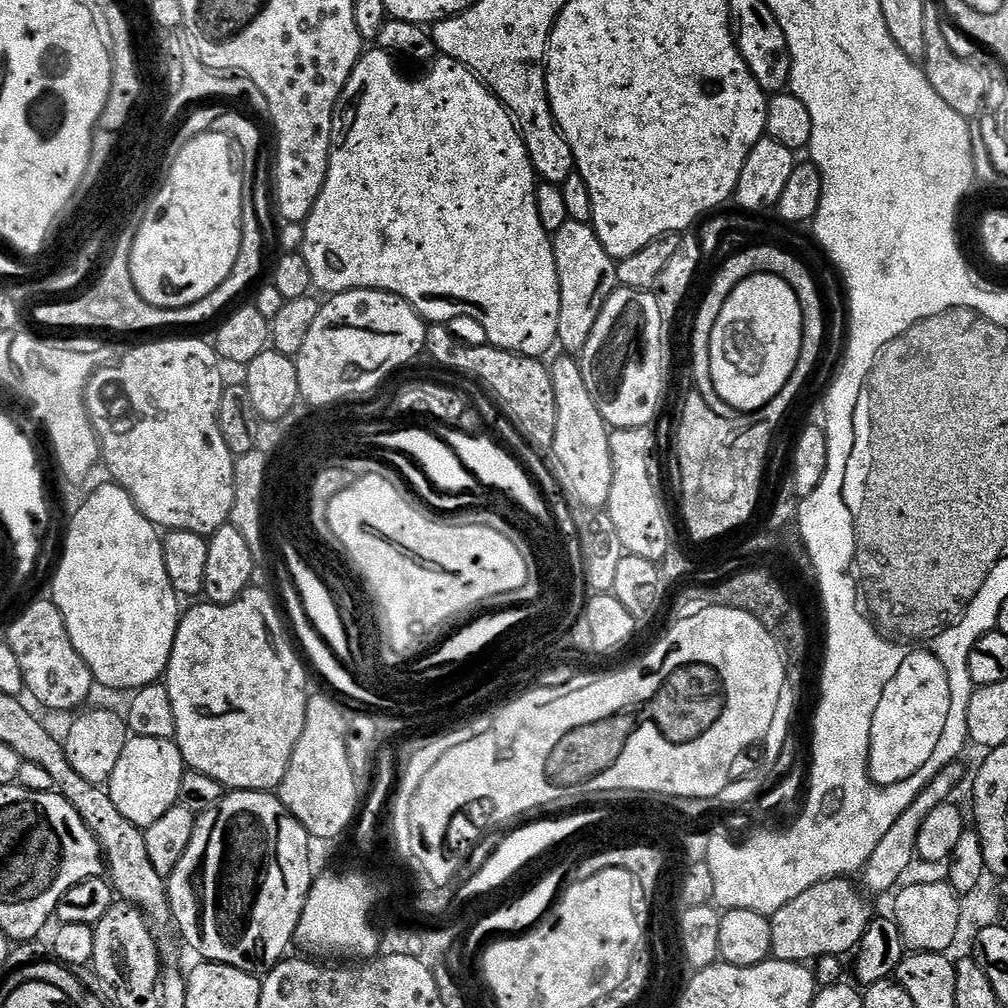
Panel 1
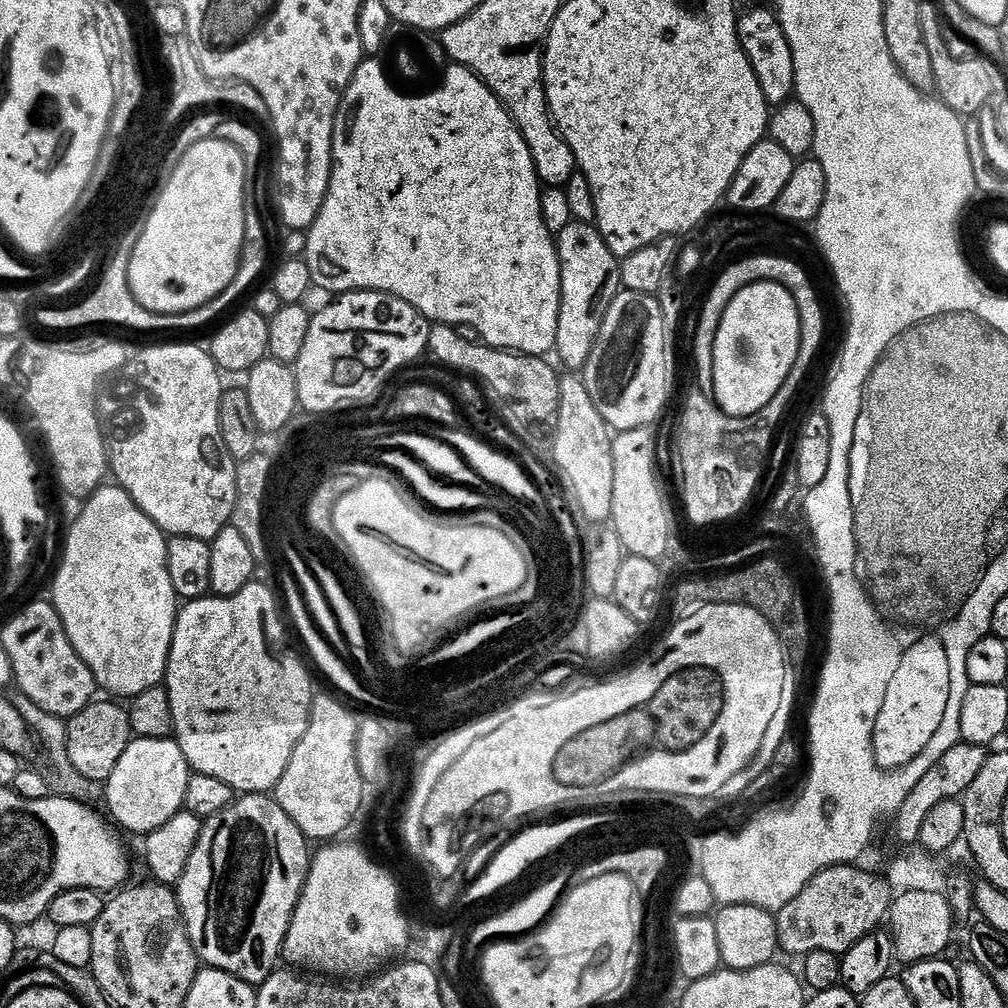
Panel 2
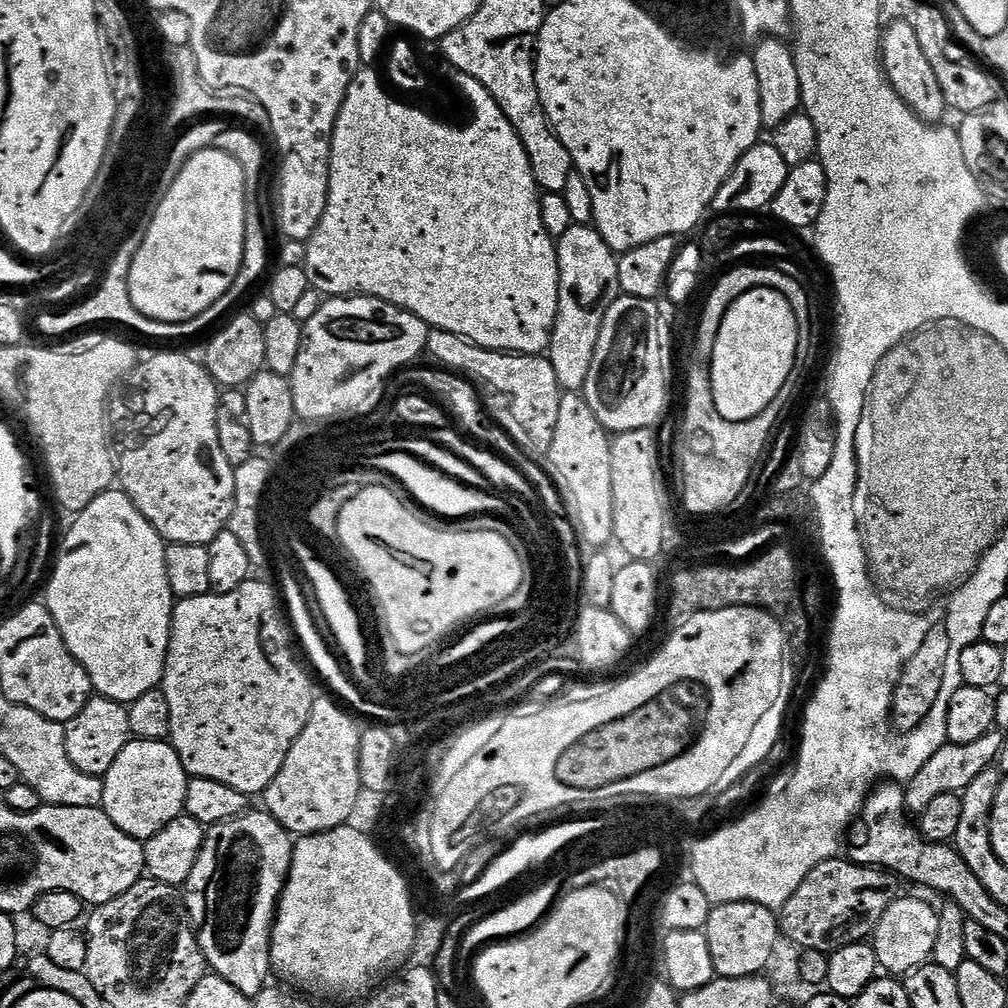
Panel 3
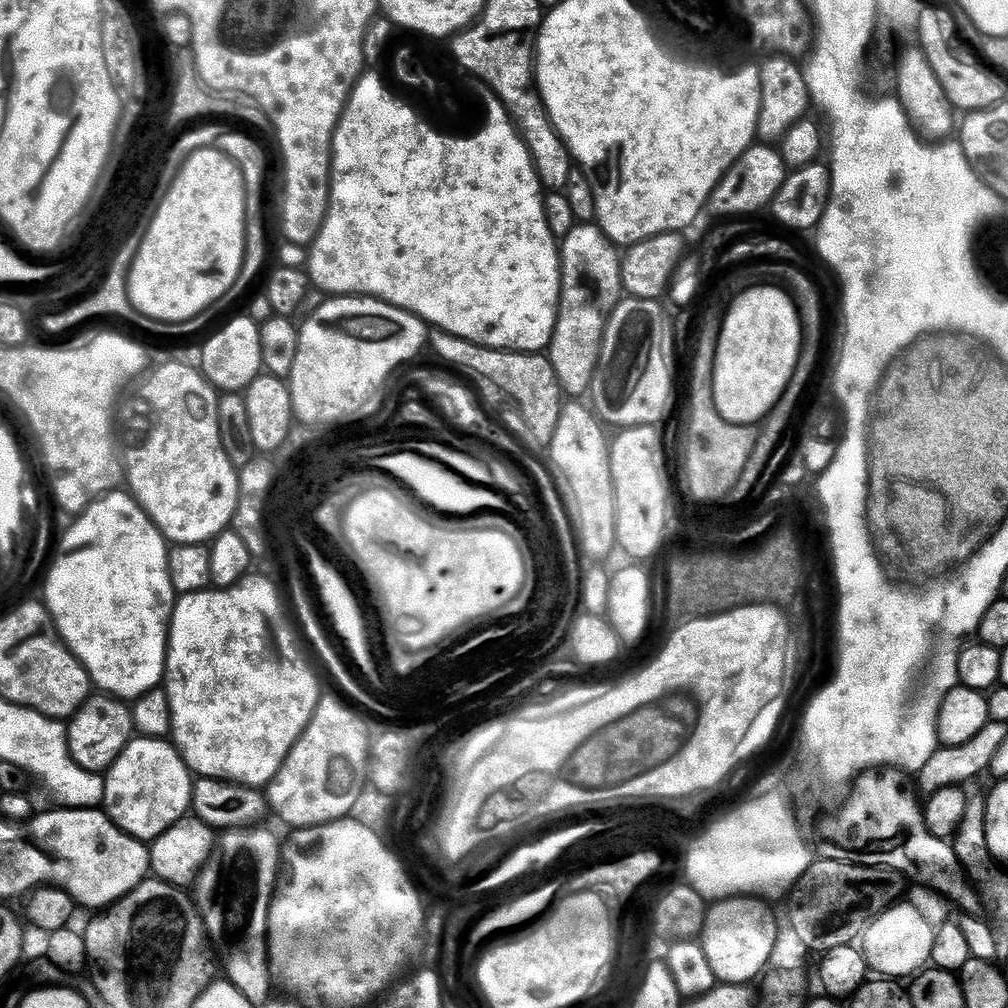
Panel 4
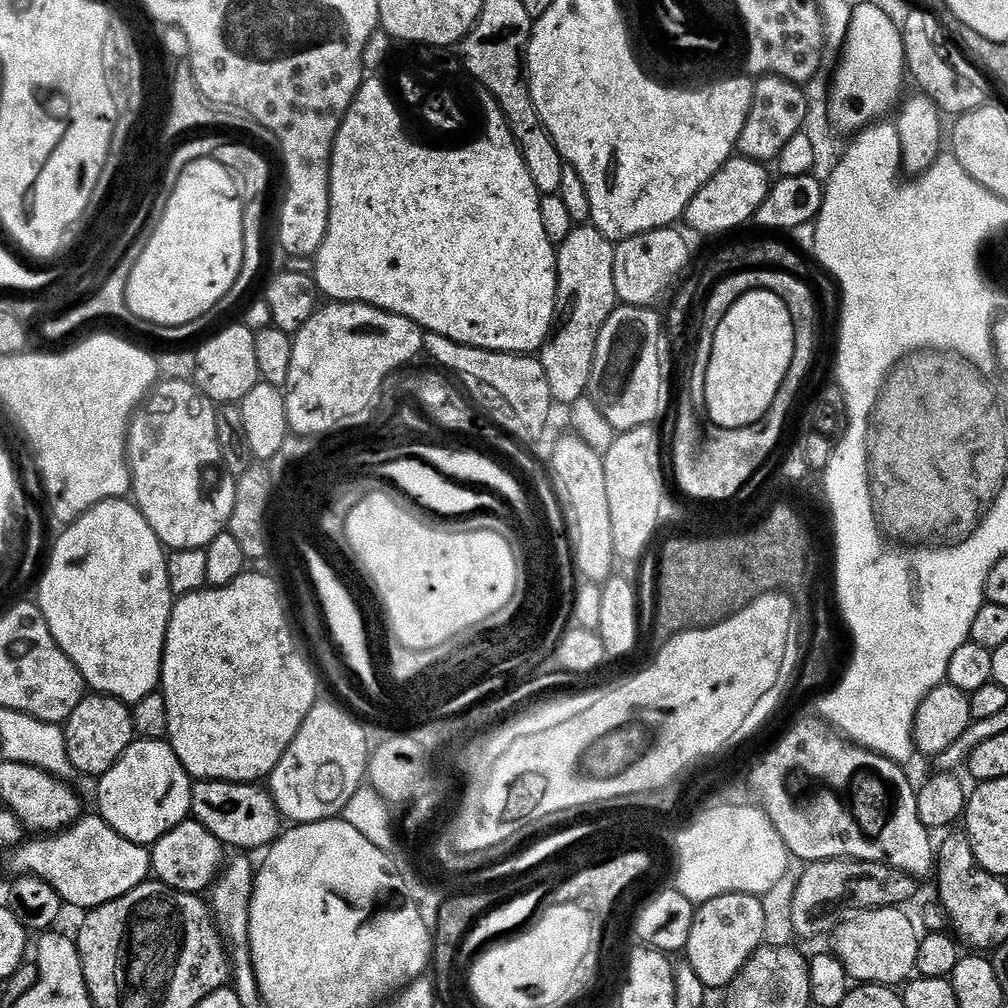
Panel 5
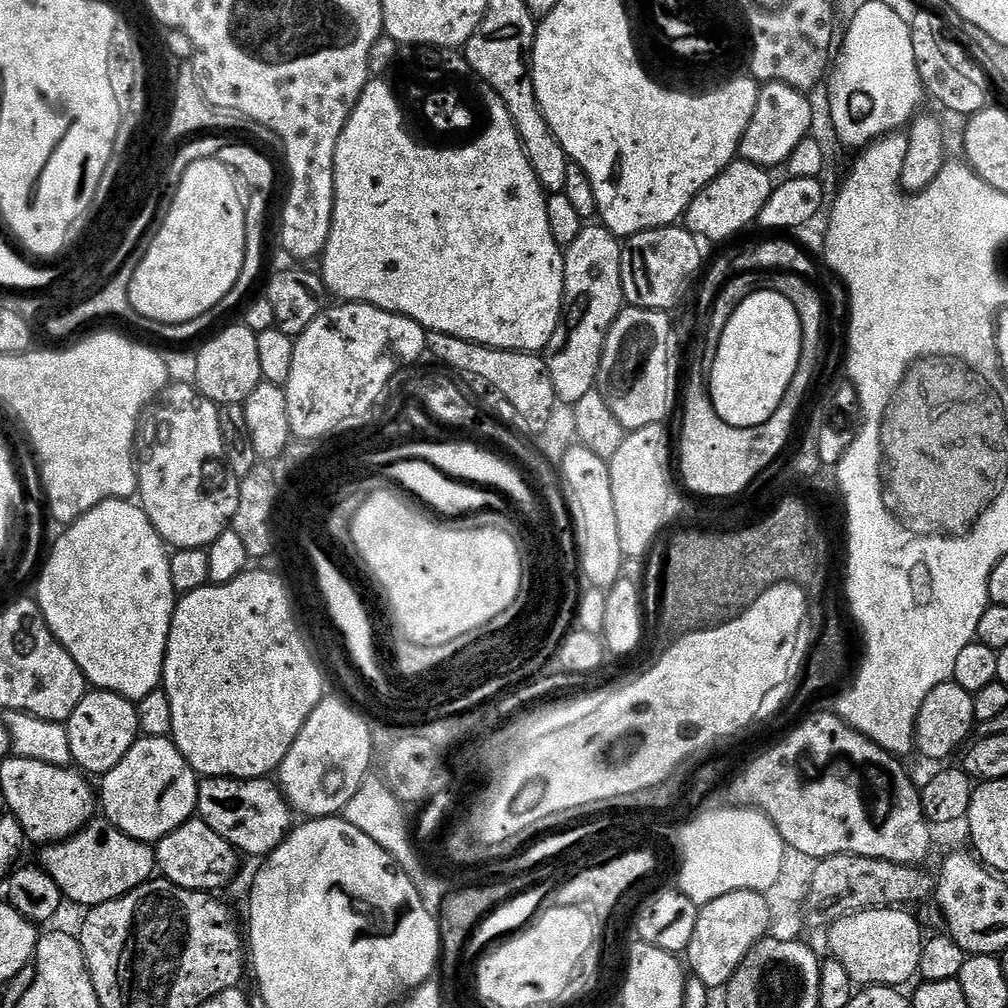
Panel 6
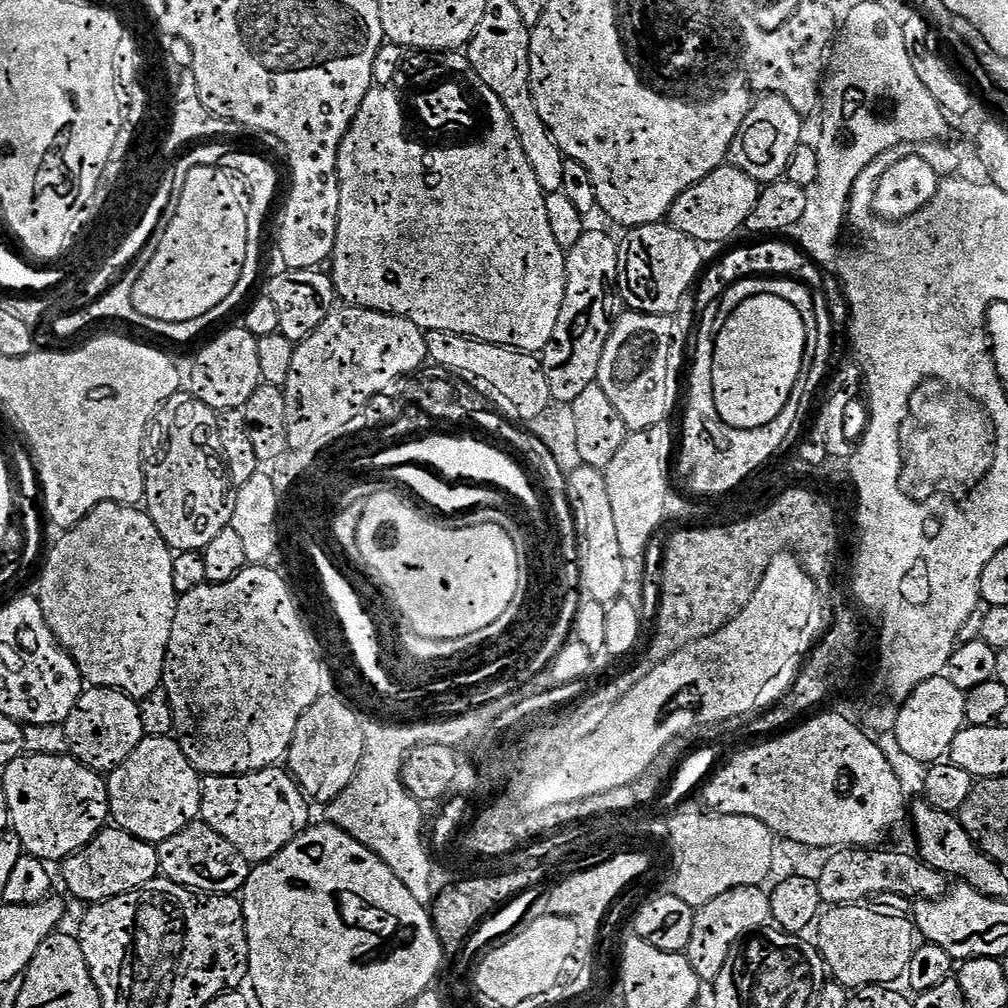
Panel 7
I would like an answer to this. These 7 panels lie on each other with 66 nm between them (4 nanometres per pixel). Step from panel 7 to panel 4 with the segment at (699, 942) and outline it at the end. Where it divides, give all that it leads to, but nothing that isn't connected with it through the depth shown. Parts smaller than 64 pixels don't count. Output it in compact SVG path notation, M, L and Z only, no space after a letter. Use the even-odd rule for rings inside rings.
M737 896L713 903L707 909L702 943L710 970L714 970L721 985L751 985L751 980L769 967L768 959L776 952L776 916L764 904L767 903L760 898Z

